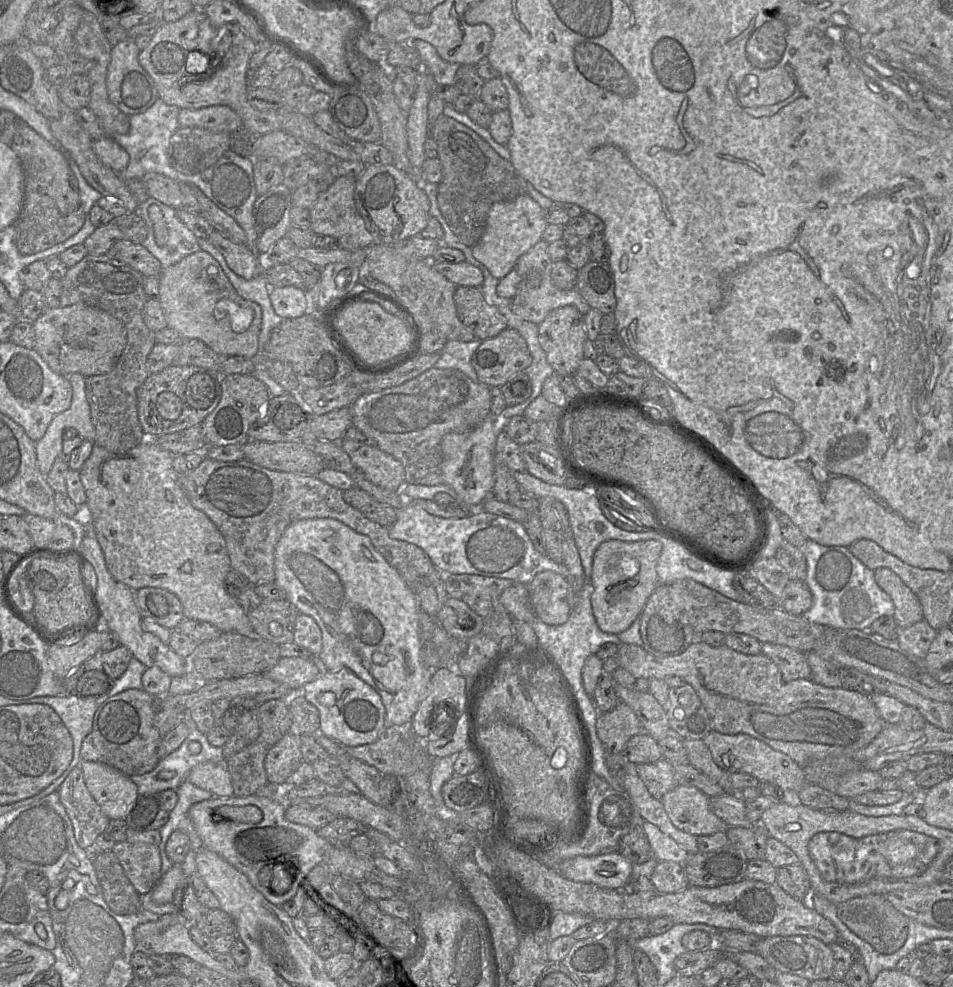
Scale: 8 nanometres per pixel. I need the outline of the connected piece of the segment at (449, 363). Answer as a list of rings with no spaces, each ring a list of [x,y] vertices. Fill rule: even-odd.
[[[448,340],[440,352],[440,358],[434,367],[438,369],[457,369],[465,373],[474,382],[479,382],[471,359],[482,340],[470,342]]]

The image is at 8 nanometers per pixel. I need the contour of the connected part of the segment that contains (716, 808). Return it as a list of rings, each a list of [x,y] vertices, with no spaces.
[[[724,793],[710,797],[710,805],[713,812],[728,827],[752,828],[755,825],[746,816],[746,801],[737,793]]]

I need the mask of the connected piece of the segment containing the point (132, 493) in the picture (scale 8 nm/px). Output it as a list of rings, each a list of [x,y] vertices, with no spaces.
[[[146,440],[126,452],[111,452],[94,445],[92,453],[78,471],[86,493],[83,516],[95,533],[113,578],[133,591],[155,587],[175,594],[182,603],[185,619],[206,621],[223,633],[256,636],[248,613],[226,589],[231,560],[224,536],[215,523],[195,508],[185,494],[173,468],[174,456],[153,440]]]

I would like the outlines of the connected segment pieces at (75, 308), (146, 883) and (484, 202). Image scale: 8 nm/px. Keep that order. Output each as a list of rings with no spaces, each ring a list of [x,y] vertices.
[[[85,304],[48,308],[33,322],[33,328],[33,349],[55,373],[65,377],[73,373],[84,377],[109,373],[116,366],[127,343],[126,330],[117,318]]]
[[[143,842],[115,843],[112,850],[125,876],[141,895],[147,895],[162,876],[159,847]]]
[[[442,114],[431,124],[430,137],[437,143],[442,166],[437,195],[439,209],[460,242],[472,248],[485,231],[491,206],[525,194],[528,182],[510,160],[502,158],[475,131],[451,117]]]

